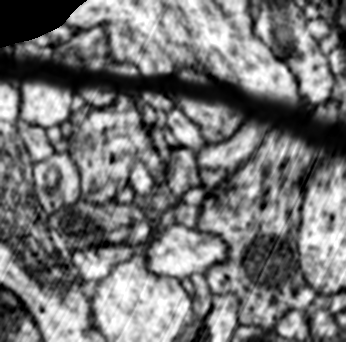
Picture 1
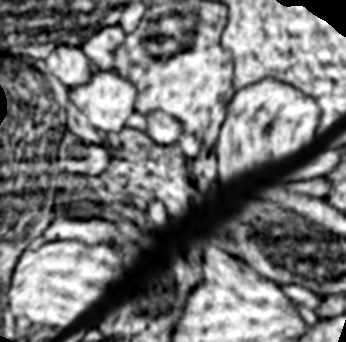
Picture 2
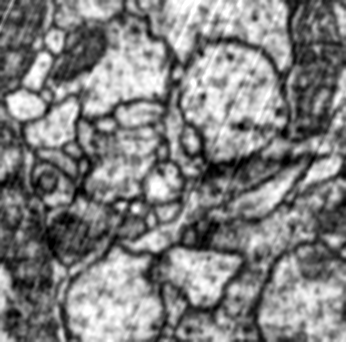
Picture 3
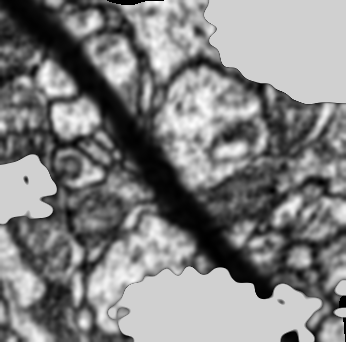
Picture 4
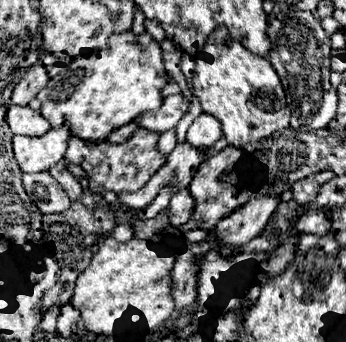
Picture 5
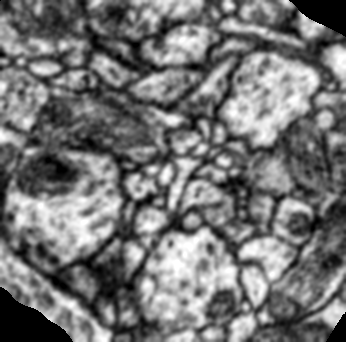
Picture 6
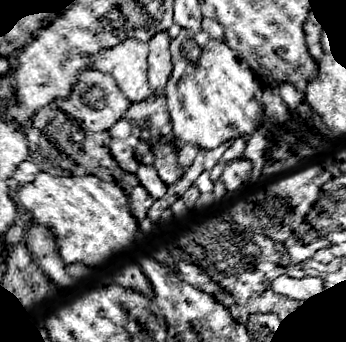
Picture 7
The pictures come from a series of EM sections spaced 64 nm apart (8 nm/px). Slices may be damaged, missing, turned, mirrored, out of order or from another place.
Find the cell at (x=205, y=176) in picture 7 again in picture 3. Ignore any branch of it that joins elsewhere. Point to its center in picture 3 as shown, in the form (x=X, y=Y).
(x=193, y=143)

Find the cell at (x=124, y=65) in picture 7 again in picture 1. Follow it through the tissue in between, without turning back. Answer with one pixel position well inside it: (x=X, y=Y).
(x=46, y=99)

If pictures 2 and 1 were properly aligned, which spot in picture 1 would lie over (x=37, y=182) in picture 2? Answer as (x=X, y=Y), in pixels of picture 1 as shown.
(x=42, y=239)

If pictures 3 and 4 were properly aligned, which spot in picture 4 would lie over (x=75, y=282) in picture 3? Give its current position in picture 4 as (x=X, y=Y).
(x=96, y=260)

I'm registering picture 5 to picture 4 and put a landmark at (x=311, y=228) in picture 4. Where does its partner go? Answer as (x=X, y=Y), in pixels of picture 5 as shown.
(x=332, y=201)

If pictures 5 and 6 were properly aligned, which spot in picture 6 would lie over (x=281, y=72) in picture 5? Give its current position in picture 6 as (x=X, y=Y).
(x=0, y=195)

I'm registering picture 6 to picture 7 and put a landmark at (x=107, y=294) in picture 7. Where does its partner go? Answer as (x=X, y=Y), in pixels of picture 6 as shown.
(x=162, y=19)

